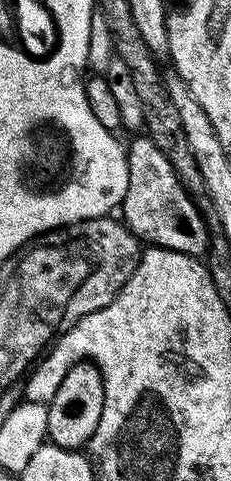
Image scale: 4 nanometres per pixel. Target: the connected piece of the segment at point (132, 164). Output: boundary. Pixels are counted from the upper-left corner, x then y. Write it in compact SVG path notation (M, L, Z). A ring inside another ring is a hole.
M138 137L134 143L129 143L126 155L128 192L120 207L121 221L139 240L151 247L175 250L191 256L205 255L212 245L212 234L198 205L182 187L172 164L164 160L164 152L156 148L151 138Z

